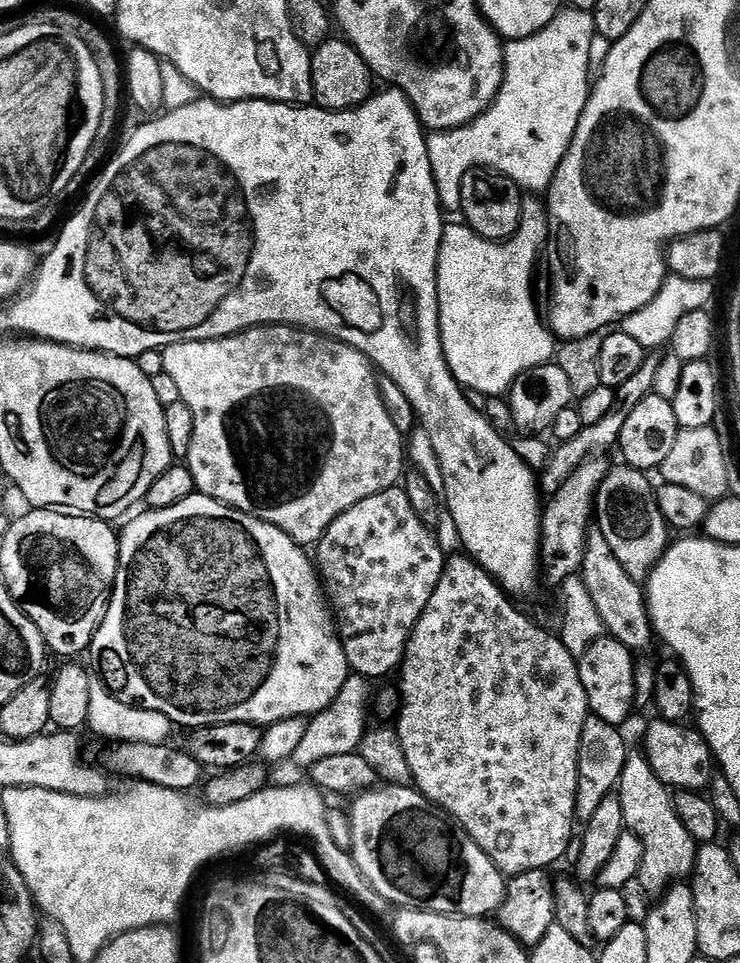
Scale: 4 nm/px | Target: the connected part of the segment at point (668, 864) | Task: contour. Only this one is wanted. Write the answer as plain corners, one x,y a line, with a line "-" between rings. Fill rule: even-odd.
629,751
620,775
618,795
624,811
625,829
635,832
644,847
638,884
648,892
660,894
691,877
696,866
698,845
686,826
682,826
682,818
678,818
673,793
660,781
658,774
654,774
648,759
639,751

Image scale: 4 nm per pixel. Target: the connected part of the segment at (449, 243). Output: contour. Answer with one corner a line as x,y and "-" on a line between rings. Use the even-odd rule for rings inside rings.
525,199
518,230
503,242
464,240
466,228
460,224
445,223
438,250
436,289
442,350
461,388
472,394
481,392
484,398
500,398
522,373
549,363
558,348
532,297
532,271
549,237
548,212
543,199

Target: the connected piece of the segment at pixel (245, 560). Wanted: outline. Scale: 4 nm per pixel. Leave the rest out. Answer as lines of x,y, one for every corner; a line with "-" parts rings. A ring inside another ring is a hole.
193,494
176,505
166,506
165,509
144,510
141,516
135,516
127,521
129,524
125,526
124,532
122,528
119,533
120,565
116,571
116,584
112,588
112,597
108,599
108,609
96,628
90,649
90,657
100,671
97,672
99,679
104,681
113,695
132,707
158,711
172,720
173,725
180,727
181,724
187,730
230,722
267,726
294,716
311,718
334,702
350,673
348,659
342,650
340,633
336,630
336,621
330,611
318,569
301,545
273,524
267,524
228,504
218,502
212,496

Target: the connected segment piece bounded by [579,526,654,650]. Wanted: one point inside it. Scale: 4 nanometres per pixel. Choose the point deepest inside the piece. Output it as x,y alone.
621,601

